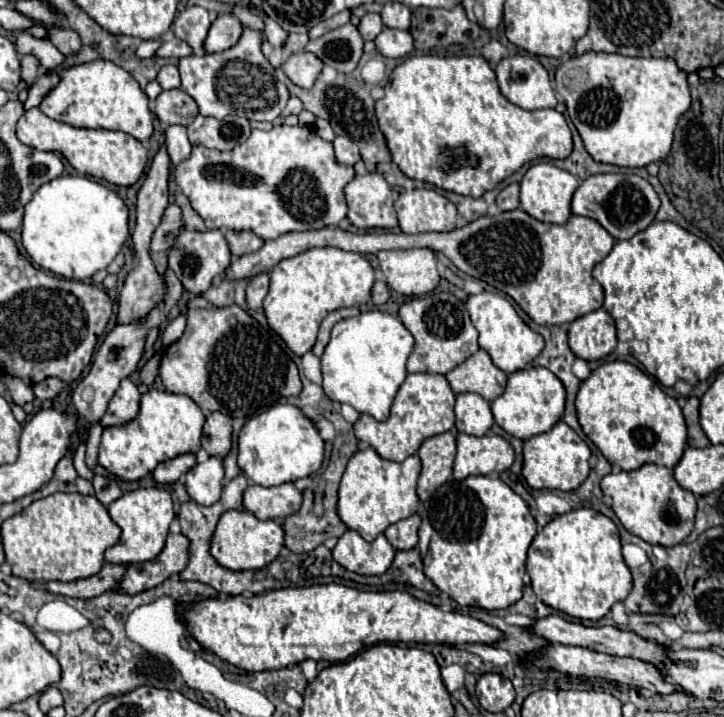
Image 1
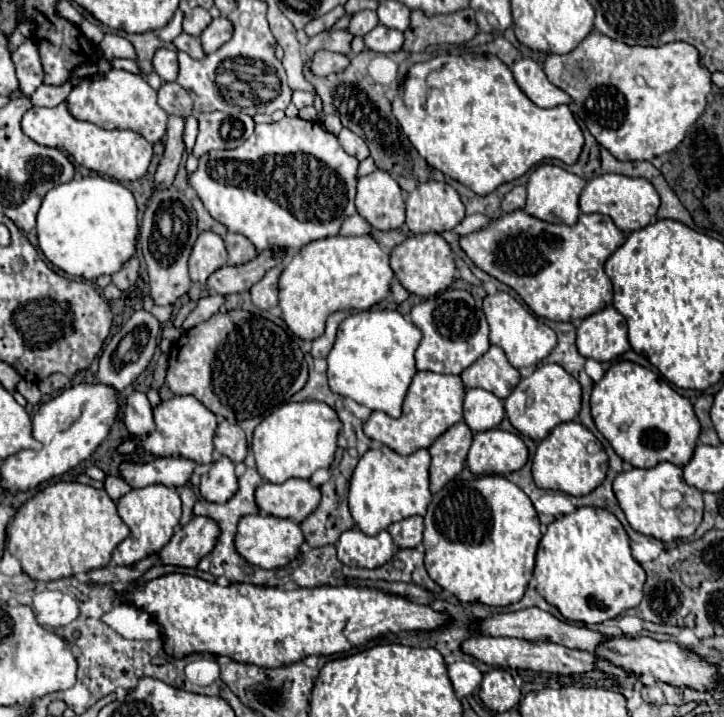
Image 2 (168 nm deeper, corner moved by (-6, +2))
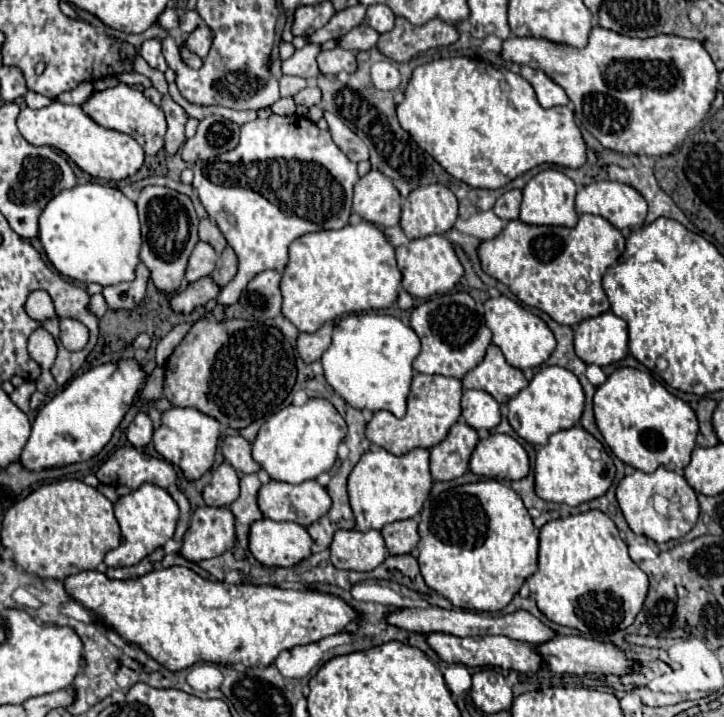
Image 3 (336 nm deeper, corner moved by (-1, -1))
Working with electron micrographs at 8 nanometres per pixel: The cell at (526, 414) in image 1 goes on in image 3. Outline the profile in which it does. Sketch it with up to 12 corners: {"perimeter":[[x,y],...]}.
{"perimeter":[[543,367],[509,399],[521,439],[545,445],[579,423],[585,395],[571,371]]}

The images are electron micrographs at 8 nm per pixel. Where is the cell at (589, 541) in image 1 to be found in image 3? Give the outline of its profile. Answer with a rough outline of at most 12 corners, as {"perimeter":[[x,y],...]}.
{"perimeter":[[601,511],[549,521],[527,579],[547,619],[605,639],[647,575]]}

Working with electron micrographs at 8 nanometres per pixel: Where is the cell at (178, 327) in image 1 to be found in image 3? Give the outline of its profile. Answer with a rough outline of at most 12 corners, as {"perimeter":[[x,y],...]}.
{"perimeter":[[301,115],[193,165],[239,257],[217,297],[349,223],[357,163]]}

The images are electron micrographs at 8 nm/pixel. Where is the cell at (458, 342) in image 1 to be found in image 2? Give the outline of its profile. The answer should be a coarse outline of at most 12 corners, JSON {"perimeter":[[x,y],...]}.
{"perimeter":[[466,290],[410,312],[422,330],[416,368],[462,374],[490,346]]}

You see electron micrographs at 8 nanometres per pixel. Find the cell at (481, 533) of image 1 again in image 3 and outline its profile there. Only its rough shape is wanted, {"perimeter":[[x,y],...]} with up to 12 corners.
{"perimeter":[[495,479],[421,511],[425,583],[497,613],[537,571],[539,529]]}

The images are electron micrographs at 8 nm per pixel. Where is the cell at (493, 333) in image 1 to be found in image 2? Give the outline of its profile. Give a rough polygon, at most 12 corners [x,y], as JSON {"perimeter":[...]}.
{"perimeter":[[506,292],[484,298],[490,342],[534,366],[556,334]]}

